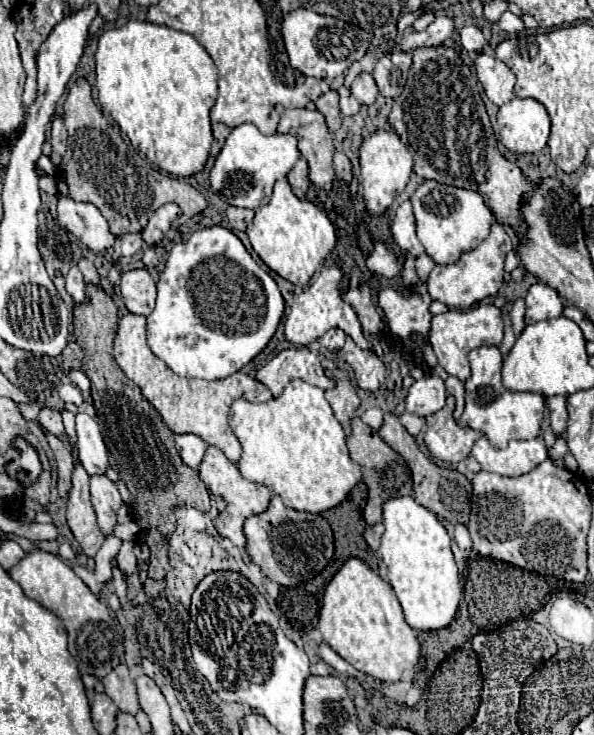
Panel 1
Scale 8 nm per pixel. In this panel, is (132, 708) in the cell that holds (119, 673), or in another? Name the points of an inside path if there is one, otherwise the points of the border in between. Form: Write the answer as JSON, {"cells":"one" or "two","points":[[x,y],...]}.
{"cells":"one","points":[[127,690]]}

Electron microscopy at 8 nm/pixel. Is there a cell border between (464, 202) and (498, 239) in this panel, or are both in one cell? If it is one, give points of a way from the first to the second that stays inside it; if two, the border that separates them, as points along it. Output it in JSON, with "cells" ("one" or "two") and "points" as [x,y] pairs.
{"cells":"two","points":[[436,264],[448,265],[456,263],[463,251],[474,249],[489,236],[491,225],[496,222]]}

